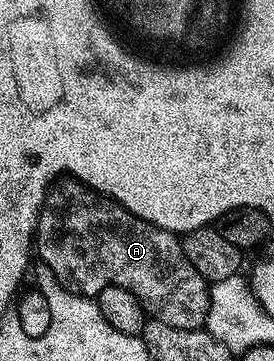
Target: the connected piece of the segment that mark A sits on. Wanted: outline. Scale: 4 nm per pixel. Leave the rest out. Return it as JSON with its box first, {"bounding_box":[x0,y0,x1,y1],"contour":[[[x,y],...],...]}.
{"bounding_box":[37,198,211,330],"contour":[[[75,198],[67,207],[64,208],[61,203],[52,201],[47,209],[44,209],[39,215],[39,229],[37,231],[37,258],[42,265],[49,268],[49,272],[53,272],[53,276],[59,283],[65,287],[70,294],[82,294],[85,298],[92,300],[98,299],[99,293],[102,292],[106,286],[116,286],[117,288],[125,288],[129,292],[133,292],[133,296],[137,296],[137,300],[143,305],[144,312],[150,316],[154,321],[161,324],[169,324],[173,328],[181,328],[182,330],[198,330],[206,327],[207,313],[209,312],[209,296],[211,291],[209,284],[201,276],[201,272],[197,272],[197,268],[193,268],[193,264],[189,264],[189,260],[183,251],[182,241],[176,235],[168,232],[168,230],[161,230],[156,226],[151,226],[148,222],[143,222],[139,218],[124,210],[122,206],[114,204],[103,204],[107,206],[98,206],[94,202],[96,199],[91,198]]]}

